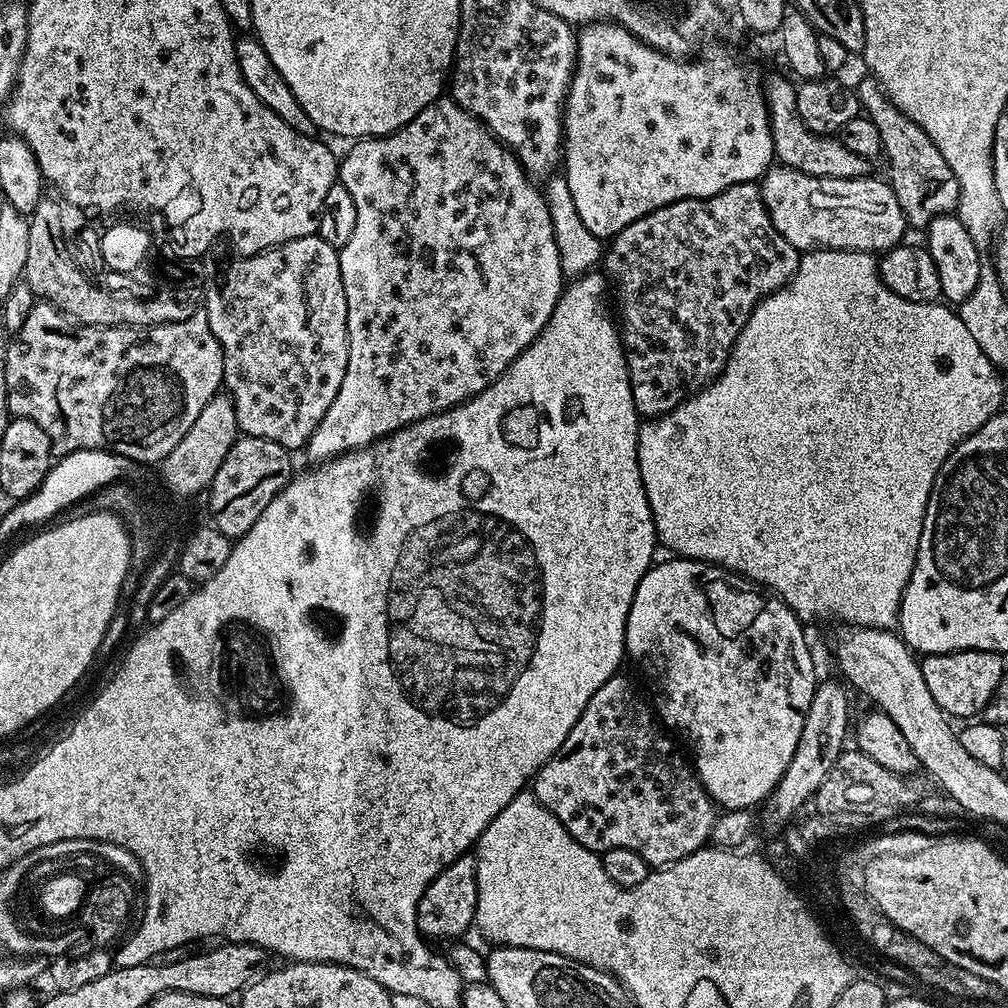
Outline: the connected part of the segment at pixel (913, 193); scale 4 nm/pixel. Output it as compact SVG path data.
M867 79L855 85L854 91L860 99L863 115L868 116L870 122L878 126L878 134L882 134L882 152L885 157L888 155L888 164L892 167L890 183L898 198L898 206L913 229L927 229L934 218L955 213L956 205L960 203L958 178L954 178L954 170L946 166L946 158L942 158L938 146L930 142L926 130L922 130L918 122L910 122L910 118L894 106L875 79Z

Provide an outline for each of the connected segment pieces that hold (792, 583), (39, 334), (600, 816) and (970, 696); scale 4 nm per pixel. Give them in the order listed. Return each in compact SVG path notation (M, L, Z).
M813 248L805 251L800 258L798 270L792 276L792 281L785 288L779 288L772 292L764 300L758 302L758 306L752 312L752 317L746 322L746 326L738 334L736 344L732 347L732 352L728 355L726 366L721 370L719 376L707 384L705 388L681 400L680 404L673 412L666 412L662 416L648 418L640 424L640 434L636 441L638 450L638 462L640 463L640 473L642 482L646 490L646 498L650 502L650 510L654 518L656 527L656 539L661 545L673 548L675 555L689 560L704 560L707 564L718 564L721 568L728 569L729 572L753 580L755 584L762 585L769 592L780 597L785 606L794 613L802 622L808 620L828 620L833 616L836 620L841 620L841 625L855 626L857 628L885 628L892 630L897 627L900 619L900 599L910 582L910 574L914 570L914 562L918 558L918 546L922 538L922 526L924 525L924 515L928 499L932 493L932 487L936 481L936 475L940 472L942 462L954 449L959 446L970 434L974 434L983 426L990 417L1001 411L1004 400L1004 384L1000 381L1001 373L982 354L978 342L966 330L966 325L962 323L962 318L947 303L933 302L910 302L906 298L898 298L894 290L890 290L882 282L880 277L880 266L877 257L871 252L847 252L846 250L834 250L833 248Z
M36 302L29 312L29 316L22 324L22 328L9 339L8 349L4 355L6 358L6 394L8 395L8 410L13 417L22 420L33 420L46 430L46 434L52 443L53 453L57 457L70 455L74 451L82 451L84 448L96 448L98 451L112 452L115 455L140 464L159 465L186 438L186 430L198 422L202 414L202 406L210 402L221 391L224 382L224 359L218 338L210 330L208 315L202 310L186 318L186 322L174 322L173 324L159 324L153 328L99 328L93 324L77 324L65 316L60 309L47 302Z
M619 675L612 676L596 691L594 698L586 702L566 742L562 742L559 750L536 773L534 791L538 802L550 810L584 848L597 854L615 847L636 851L653 869L659 870L709 843L718 808L700 785L693 765L689 761L687 764L672 749L673 737L660 736L662 728L649 701L647 704L640 700L636 692L624 692L620 679Z
M962 650L924 656L920 660L920 669L922 678L926 678L930 695L934 697L934 702L938 702L944 715L957 721L960 719L960 722L968 722L983 713L998 686L1005 683L1004 660L1005 657L998 652Z

